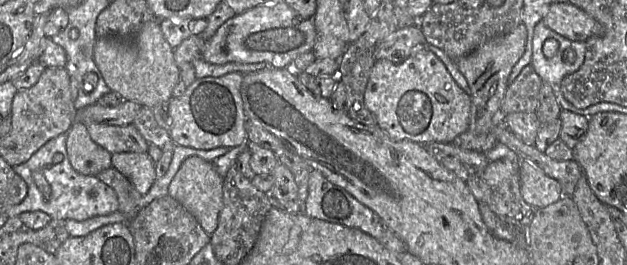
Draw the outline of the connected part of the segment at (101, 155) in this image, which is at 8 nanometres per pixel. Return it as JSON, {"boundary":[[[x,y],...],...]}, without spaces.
{"boundary":[[[74,122],[66,134],[67,154],[75,171],[97,176],[112,166],[112,154],[92,140],[84,123]]]}

